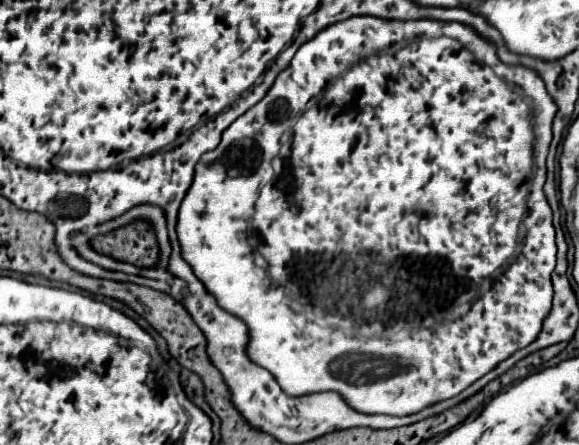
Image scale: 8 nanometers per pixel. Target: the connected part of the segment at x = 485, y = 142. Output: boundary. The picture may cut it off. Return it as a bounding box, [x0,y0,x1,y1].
[177,17,557,417]

